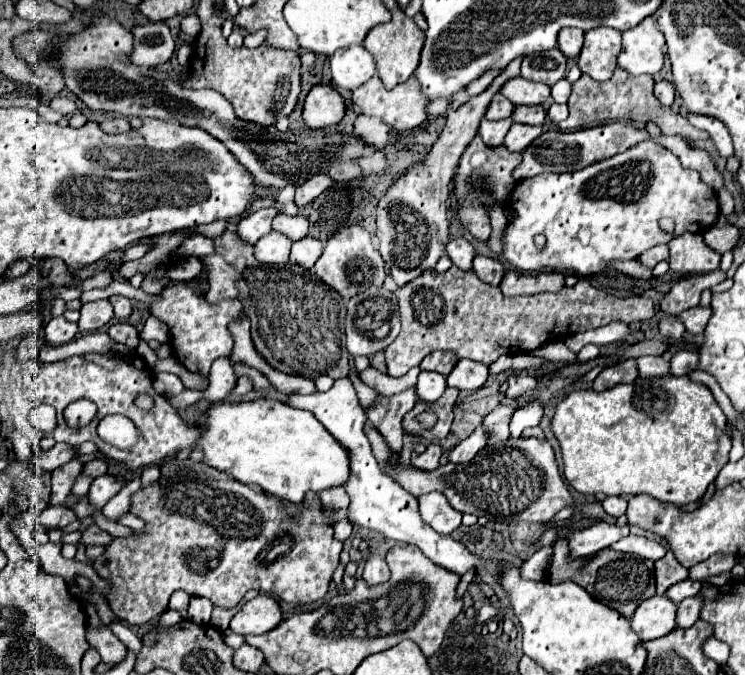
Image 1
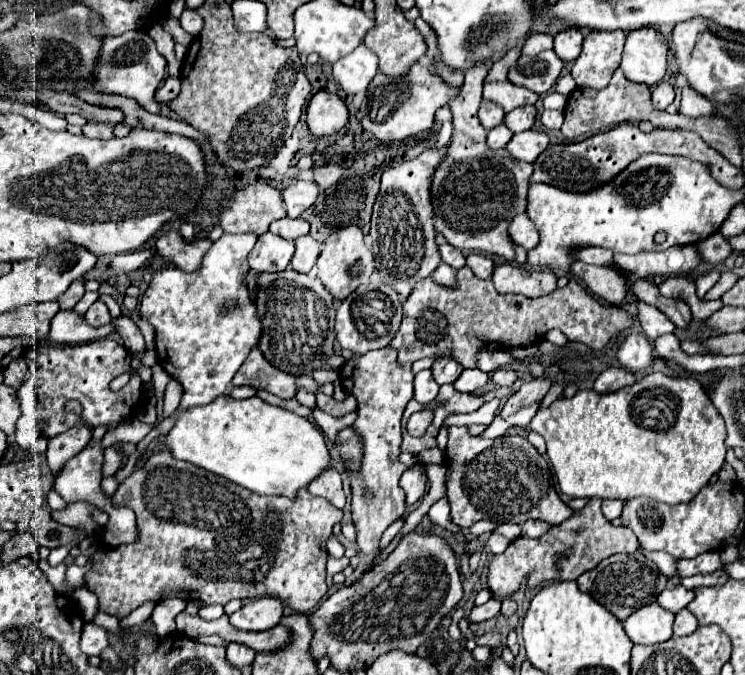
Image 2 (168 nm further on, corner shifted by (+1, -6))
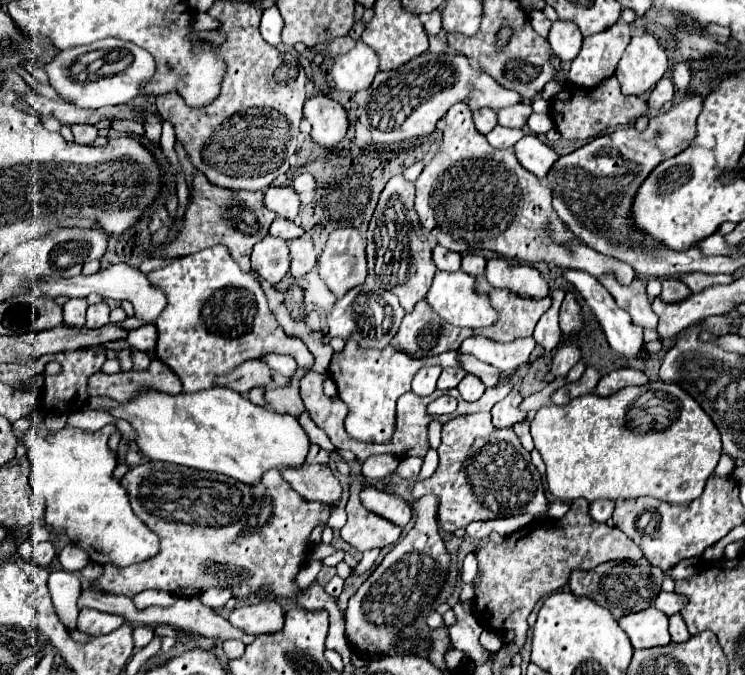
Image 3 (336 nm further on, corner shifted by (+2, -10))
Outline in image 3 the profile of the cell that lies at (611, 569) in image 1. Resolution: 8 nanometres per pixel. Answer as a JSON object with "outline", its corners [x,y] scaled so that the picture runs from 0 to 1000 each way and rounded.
{"outline":[[[859,827],[859,830],[811,833],[789,847],[773,844],[773,847],[768,847],[762,868],[765,868],[768,880],[787,883],[787,886],[803,892],[805,898],[816,901],[827,919],[832,919],[840,910],[872,901],[878,895],[881,883],[889,877],[889,859],[891,859],[891,847],[881,839],[875,839],[867,827]]]}

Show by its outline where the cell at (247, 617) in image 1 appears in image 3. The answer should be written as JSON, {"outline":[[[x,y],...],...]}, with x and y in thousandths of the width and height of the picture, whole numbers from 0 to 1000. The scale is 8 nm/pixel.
{"outline":[[[354,889],[349,895],[322,898],[311,904],[309,924],[341,942],[362,939],[376,933],[376,927],[381,927],[381,907],[373,892]]]}

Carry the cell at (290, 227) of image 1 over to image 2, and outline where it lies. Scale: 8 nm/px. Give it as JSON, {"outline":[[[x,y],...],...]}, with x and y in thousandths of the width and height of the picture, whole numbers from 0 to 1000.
{"outline":[[[377,323],[377,326],[369,326],[361,338],[366,347],[377,350],[377,353],[385,353],[385,356],[399,356],[401,350],[409,350],[415,347],[415,332],[407,326],[407,323],[399,323],[399,326],[391,326],[391,323]]]}

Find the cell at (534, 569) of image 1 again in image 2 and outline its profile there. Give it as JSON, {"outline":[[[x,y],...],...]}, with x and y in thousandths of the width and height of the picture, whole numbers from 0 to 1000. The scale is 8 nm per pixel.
{"outline":[[[879,816],[875,818],[875,824],[866,824],[871,827],[871,830],[877,830],[879,836],[882,836],[882,841],[885,841],[885,847],[891,853],[901,856],[905,853],[910,853],[910,846],[907,840],[907,828],[901,822],[895,821],[890,816]]]}

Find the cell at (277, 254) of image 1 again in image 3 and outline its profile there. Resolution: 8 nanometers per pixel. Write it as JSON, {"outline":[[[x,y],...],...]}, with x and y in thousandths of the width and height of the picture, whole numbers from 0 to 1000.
{"outline":[[[357,350],[349,356],[338,370],[338,400],[349,412],[354,412],[362,421],[376,418],[389,397],[389,370],[387,359],[379,353]]]}

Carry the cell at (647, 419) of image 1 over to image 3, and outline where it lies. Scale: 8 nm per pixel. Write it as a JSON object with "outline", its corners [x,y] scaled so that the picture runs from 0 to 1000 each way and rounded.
{"outline":[[[886,563],[864,572],[843,572],[816,590],[789,584],[765,593],[760,601],[730,601],[719,610],[711,640],[733,687],[736,726],[757,744],[773,738],[797,744],[875,735],[897,747],[923,747],[942,732],[969,673],[964,634],[942,601],[923,581],[913,578],[910,569]]]}

